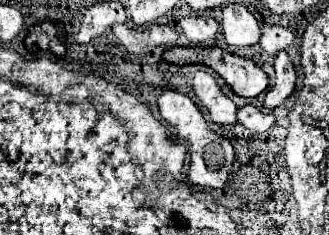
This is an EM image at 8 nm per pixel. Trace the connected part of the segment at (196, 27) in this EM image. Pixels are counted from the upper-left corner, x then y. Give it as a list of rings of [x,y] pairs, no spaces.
[[[186,16],[180,20],[180,28],[190,42],[200,46],[214,44],[218,34],[218,22],[212,16]]]

